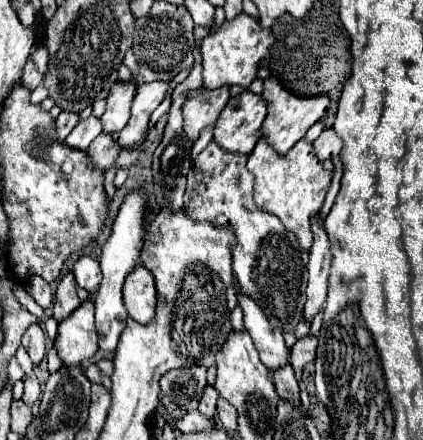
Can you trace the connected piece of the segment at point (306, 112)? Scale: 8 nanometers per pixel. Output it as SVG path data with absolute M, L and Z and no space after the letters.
M265 79L261 95L267 101L267 117L265 117L263 127L261 127L261 137L279 155L285 155L299 139L303 139L305 133L307 133L307 129L311 125L315 125L327 113L327 109L329 109L329 99L325 95L317 95L317 97L295 97L289 91L285 91L283 85L279 85L279 81L275 81L275 79Z

